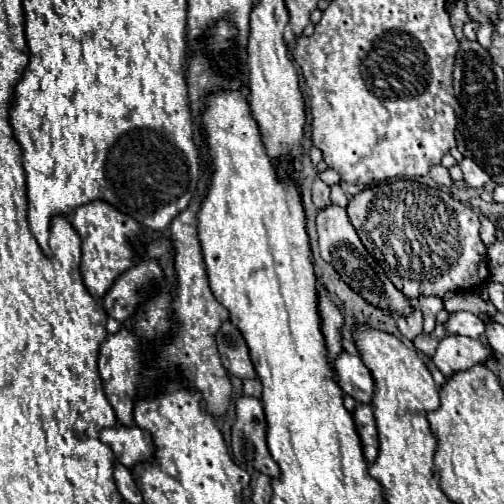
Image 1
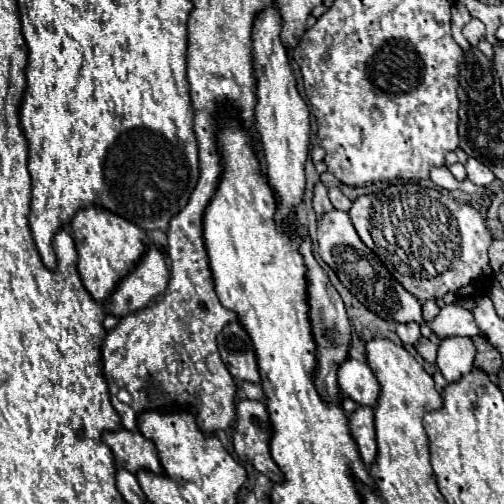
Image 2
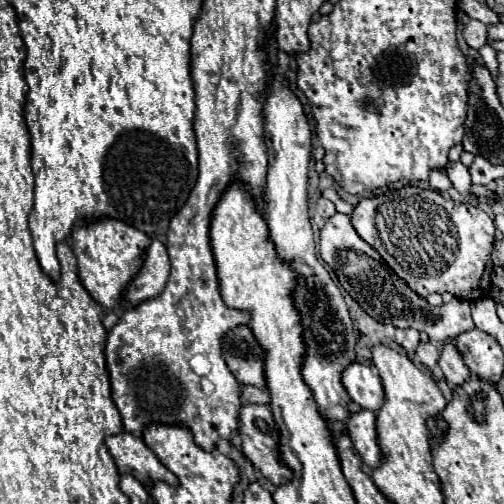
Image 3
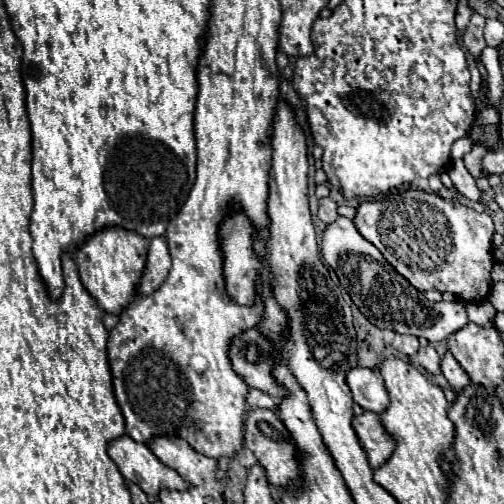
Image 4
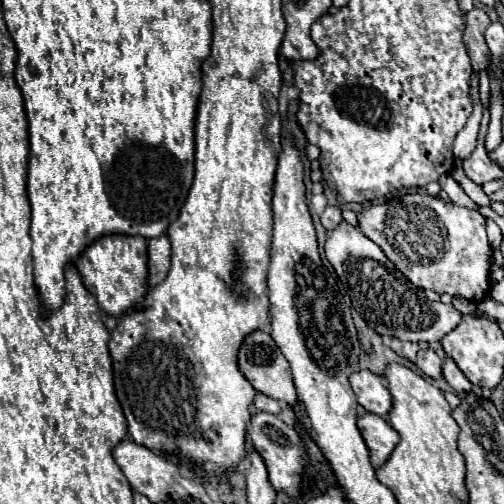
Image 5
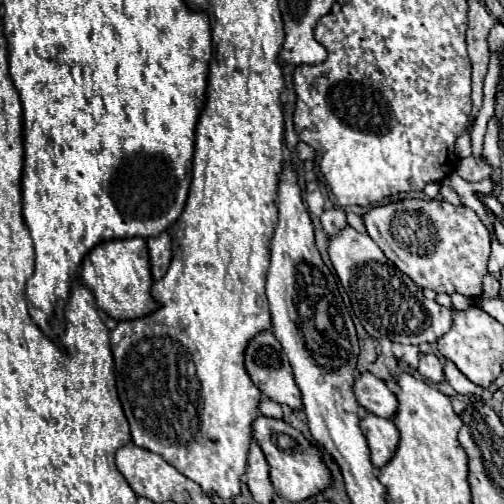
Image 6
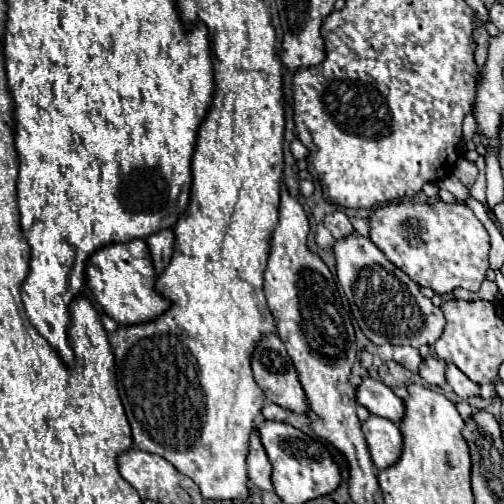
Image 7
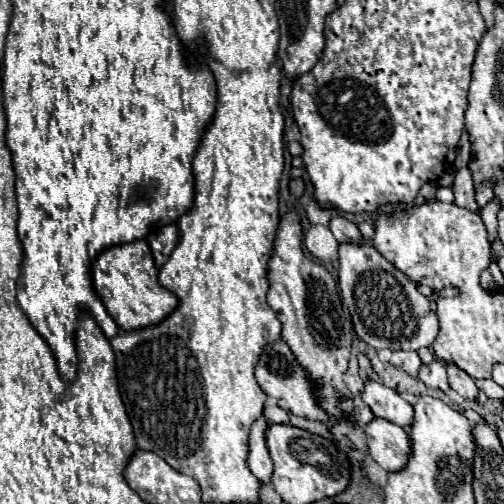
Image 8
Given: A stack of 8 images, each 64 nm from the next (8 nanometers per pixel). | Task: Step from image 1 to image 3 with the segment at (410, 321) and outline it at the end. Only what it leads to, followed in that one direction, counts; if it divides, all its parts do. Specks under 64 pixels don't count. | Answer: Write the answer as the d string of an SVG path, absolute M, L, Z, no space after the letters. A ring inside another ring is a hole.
M406 328L406 330L396 330L396 342L406 350L406 352L414 352L416 346L418 346L418 340L420 340L420 334L412 328Z

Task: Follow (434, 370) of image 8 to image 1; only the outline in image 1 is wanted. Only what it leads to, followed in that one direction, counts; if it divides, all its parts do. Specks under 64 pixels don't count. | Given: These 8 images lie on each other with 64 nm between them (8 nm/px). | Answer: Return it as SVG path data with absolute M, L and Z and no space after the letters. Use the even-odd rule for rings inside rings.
M420 334L420 336L414 340L414 346L416 346L416 350L420 350L420 352L424 352L426 356L432 358L434 352L436 352L438 340L432 338L432 336L428 336L428 334Z

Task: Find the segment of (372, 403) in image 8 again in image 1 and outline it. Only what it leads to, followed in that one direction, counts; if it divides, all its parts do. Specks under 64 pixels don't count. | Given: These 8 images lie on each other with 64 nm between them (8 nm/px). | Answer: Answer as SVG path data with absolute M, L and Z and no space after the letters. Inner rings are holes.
M342 352L334 362L334 372L344 394L352 396L356 402L362 402L362 404L372 402L374 378L358 356Z

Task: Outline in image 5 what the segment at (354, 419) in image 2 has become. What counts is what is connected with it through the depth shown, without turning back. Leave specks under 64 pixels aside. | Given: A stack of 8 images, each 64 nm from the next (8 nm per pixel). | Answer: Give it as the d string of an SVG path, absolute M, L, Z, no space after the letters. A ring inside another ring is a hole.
M366 414L358 418L358 428L366 440L366 446L370 450L370 462L374 468L380 468L392 450L396 448L400 436L398 432L388 424L386 418L378 414Z

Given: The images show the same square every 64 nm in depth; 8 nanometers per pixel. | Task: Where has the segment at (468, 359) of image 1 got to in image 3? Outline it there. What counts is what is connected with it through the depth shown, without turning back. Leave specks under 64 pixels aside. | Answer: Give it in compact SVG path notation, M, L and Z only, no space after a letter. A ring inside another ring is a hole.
M448 342L440 354L440 360L438 360L442 372L444 372L444 378L448 382L450 388L456 388L460 384L464 384L464 380L470 378L470 370L466 368L462 356L458 354L458 350L454 348L452 342Z

